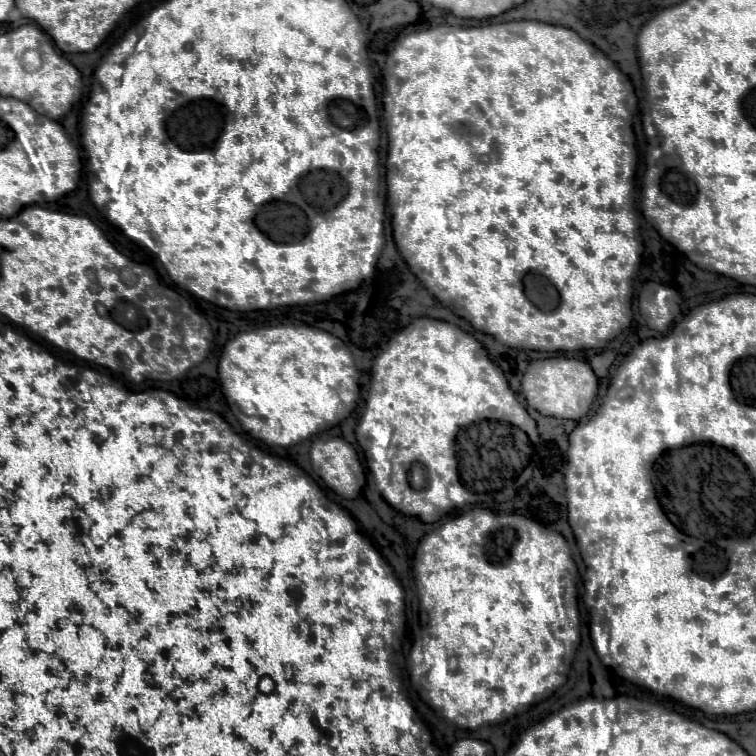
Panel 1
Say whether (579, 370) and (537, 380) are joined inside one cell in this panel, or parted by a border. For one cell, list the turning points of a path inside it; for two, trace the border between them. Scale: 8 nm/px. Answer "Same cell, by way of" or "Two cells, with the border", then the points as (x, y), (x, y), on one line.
Same cell, by way of (557, 365), (538, 378)

